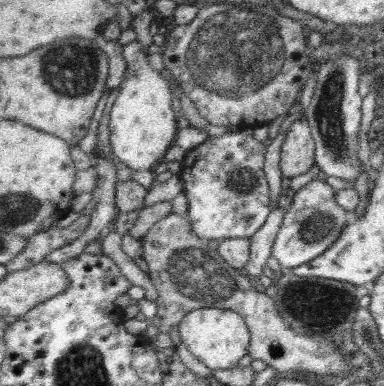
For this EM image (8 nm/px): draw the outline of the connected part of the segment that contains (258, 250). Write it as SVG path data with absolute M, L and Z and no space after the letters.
M279 204L274 206L274 210L270 210L270 215L266 223L249 238L250 239L250 258L242 271L251 279L257 279L262 276L264 267L268 258L271 258L272 247L276 240L276 235L282 225L285 214Z

